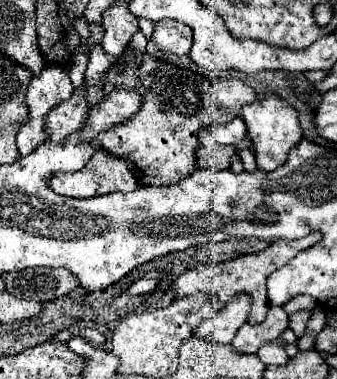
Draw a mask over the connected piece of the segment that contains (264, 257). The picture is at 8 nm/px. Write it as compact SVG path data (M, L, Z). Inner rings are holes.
M311 232L307 234L305 238L301 240L275 240L271 242L263 252L257 252L257 254L245 254L245 256L237 256L229 262L221 262L221 264L207 264L207 266L197 266L185 274L181 274L175 284L173 284L173 294L175 298L183 298L187 294L209 294L211 296L211 302L215 306L215 310L219 310L221 306L225 306L227 302L233 300L233 296L237 294L247 294L251 300L251 312L247 316L247 322L249 324L261 324L269 312L269 300L267 300L267 286L265 286L265 280L271 272L275 272L277 268L289 264L297 252L317 244L321 240L321 232Z

